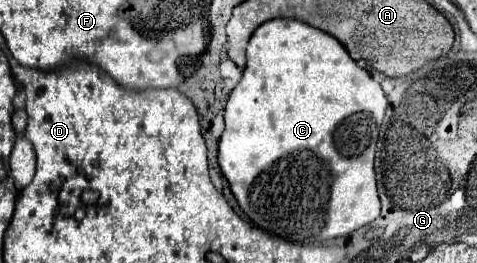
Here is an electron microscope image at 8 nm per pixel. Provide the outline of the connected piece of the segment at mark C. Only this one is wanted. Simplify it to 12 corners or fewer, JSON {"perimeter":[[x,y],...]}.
{"perimeter":[[261,24],[219,168],[249,220],[323,242],[381,210],[381,84]]}

